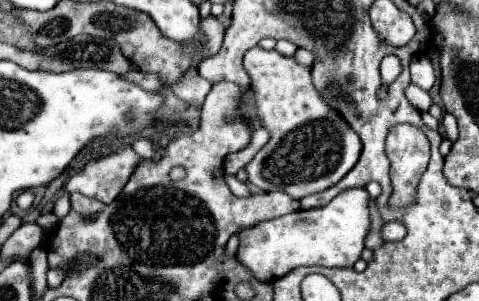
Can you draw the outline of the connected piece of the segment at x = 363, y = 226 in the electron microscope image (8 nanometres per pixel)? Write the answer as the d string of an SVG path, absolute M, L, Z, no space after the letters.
M347 189L319 209L297 211L257 223L255 227L241 231L237 257L261 281L275 281L287 275L291 269L303 265L353 267L365 249L365 237L371 227L369 201L371 197L367 189Z

